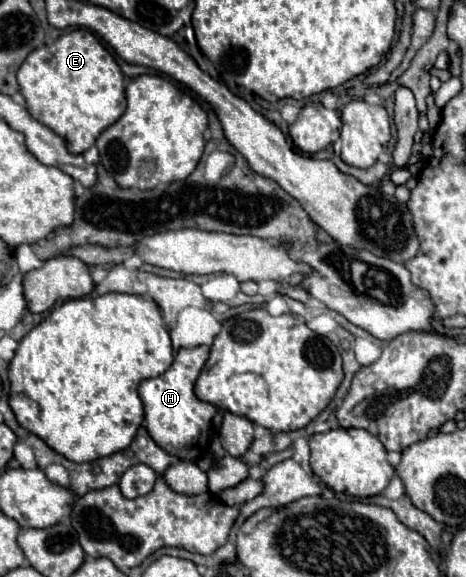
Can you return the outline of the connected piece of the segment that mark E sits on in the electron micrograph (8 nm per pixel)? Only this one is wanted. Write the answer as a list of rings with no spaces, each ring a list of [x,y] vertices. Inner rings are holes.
[[[86,28],[66,32],[52,44],[30,52],[18,68],[18,86],[28,112],[62,136],[70,154],[82,154],[94,146],[100,132],[126,110],[124,76],[114,56]]]

